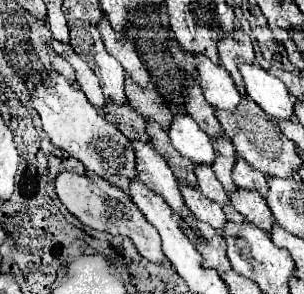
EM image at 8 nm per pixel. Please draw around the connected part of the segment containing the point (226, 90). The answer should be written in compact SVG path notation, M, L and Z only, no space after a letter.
M197 56L197 80L205 94L205 100L217 110L235 110L241 94L237 92L233 78L219 64L213 64L205 56Z

